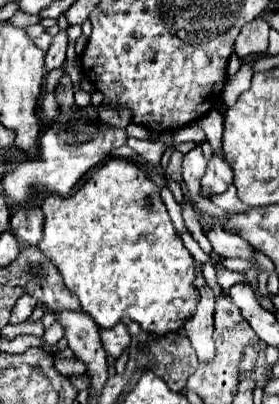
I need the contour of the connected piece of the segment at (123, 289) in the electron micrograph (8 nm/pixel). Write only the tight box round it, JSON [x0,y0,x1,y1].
[39,158,199,336]

